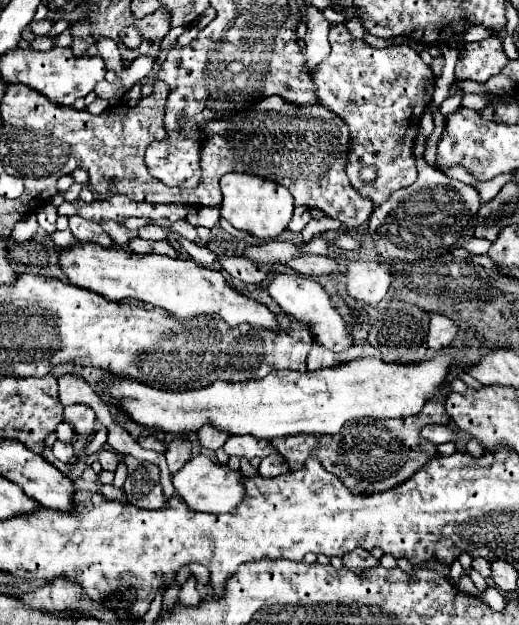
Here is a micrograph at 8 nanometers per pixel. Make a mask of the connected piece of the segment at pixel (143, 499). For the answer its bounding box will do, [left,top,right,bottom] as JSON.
[125,457,169,509]

